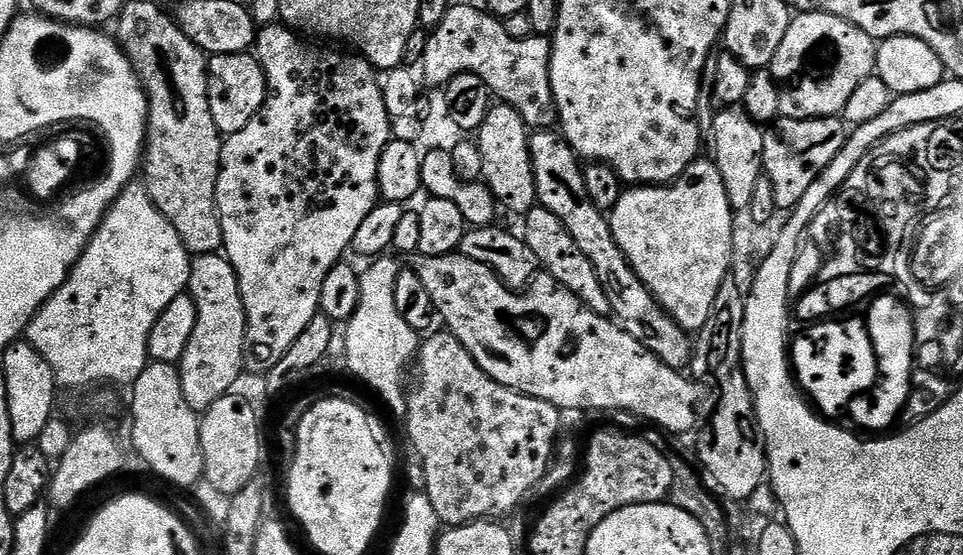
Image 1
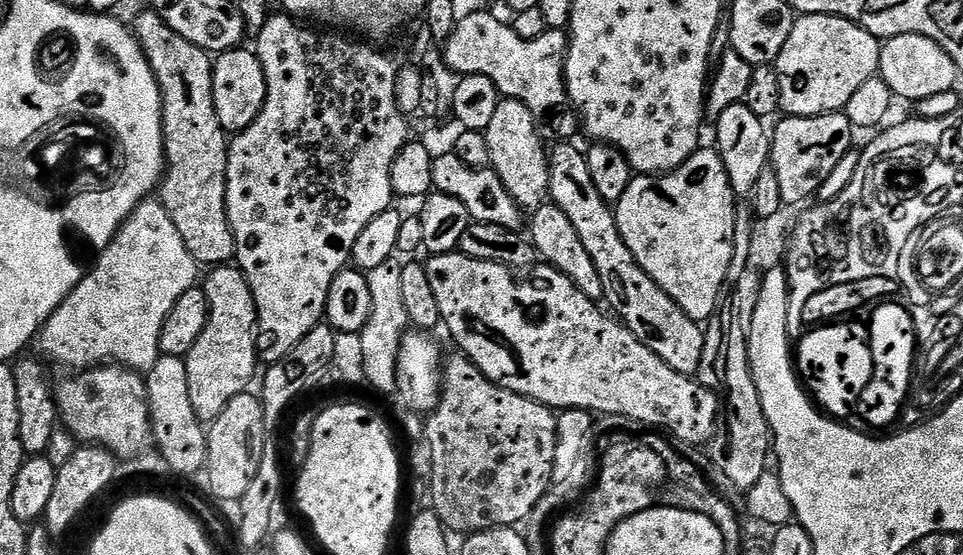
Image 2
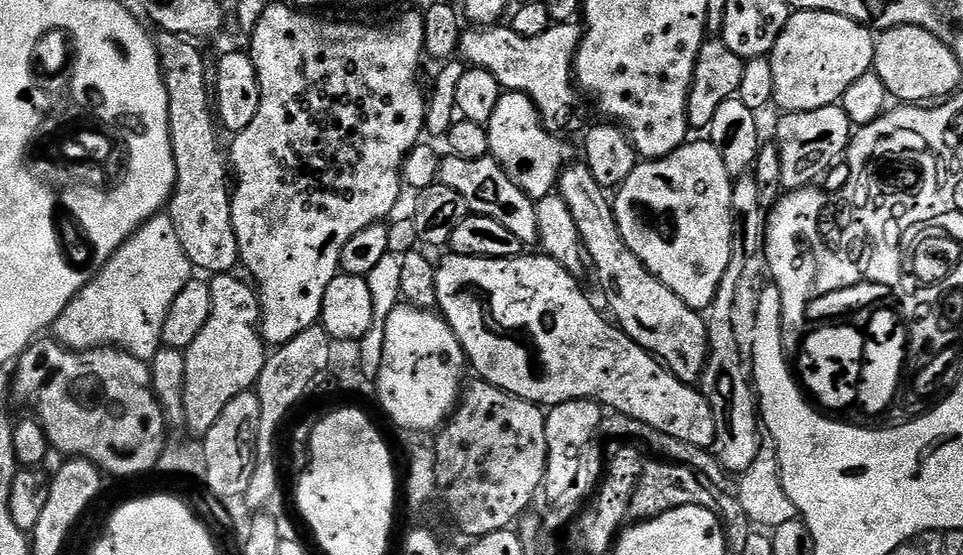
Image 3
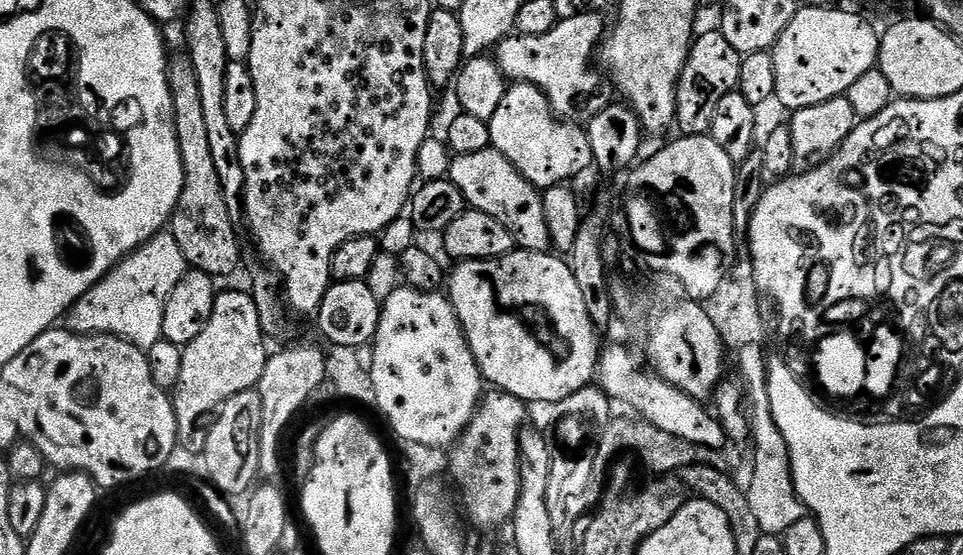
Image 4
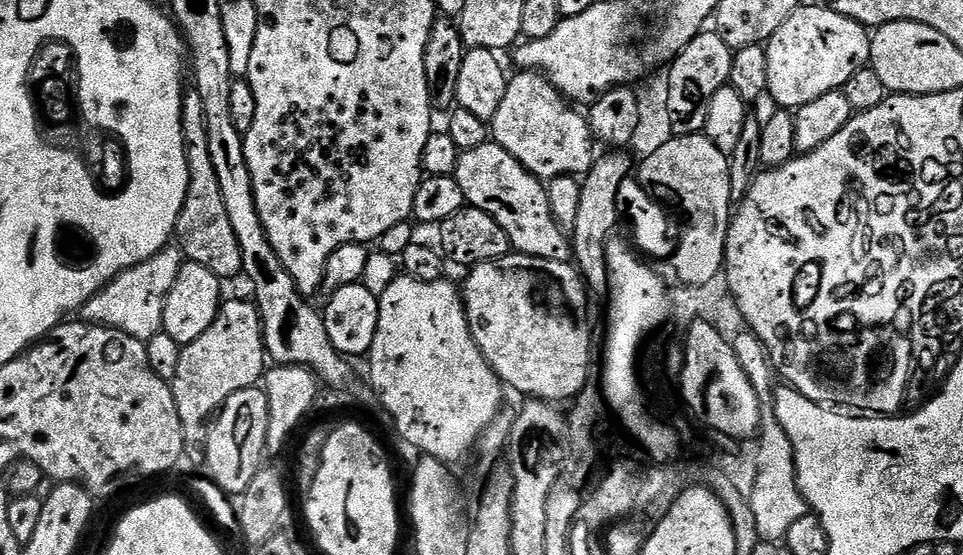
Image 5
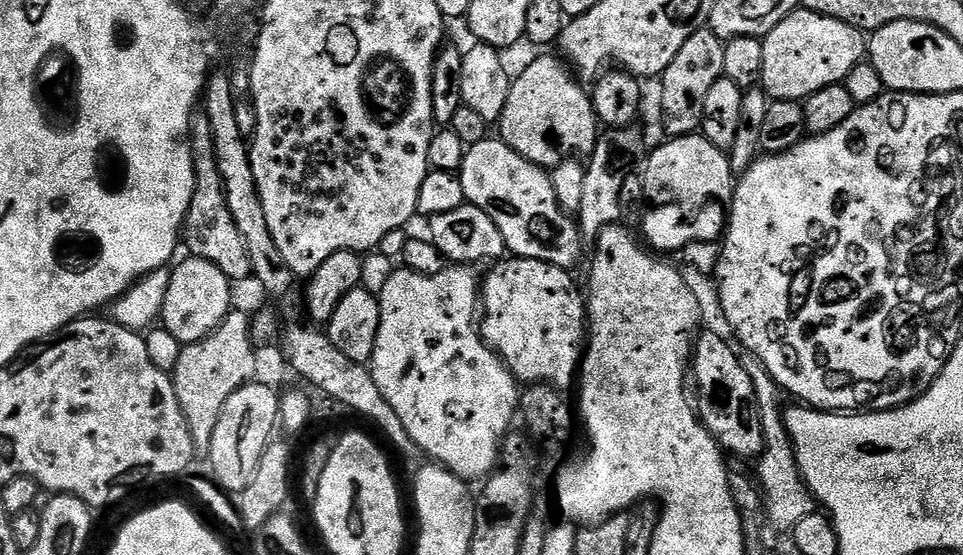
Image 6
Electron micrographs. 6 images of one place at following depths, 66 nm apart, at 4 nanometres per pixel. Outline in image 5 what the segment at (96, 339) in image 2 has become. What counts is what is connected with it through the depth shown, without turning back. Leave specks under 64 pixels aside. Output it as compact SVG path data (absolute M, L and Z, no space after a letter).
M179 247L163 248L161 252L154 254L154 258L114 277L98 294L90 297L82 309L82 315L85 316L83 319L89 324L117 328L120 332L145 342L154 338L164 327L166 298L170 294L170 286L174 286L174 278L178 278L181 263L182 253Z

